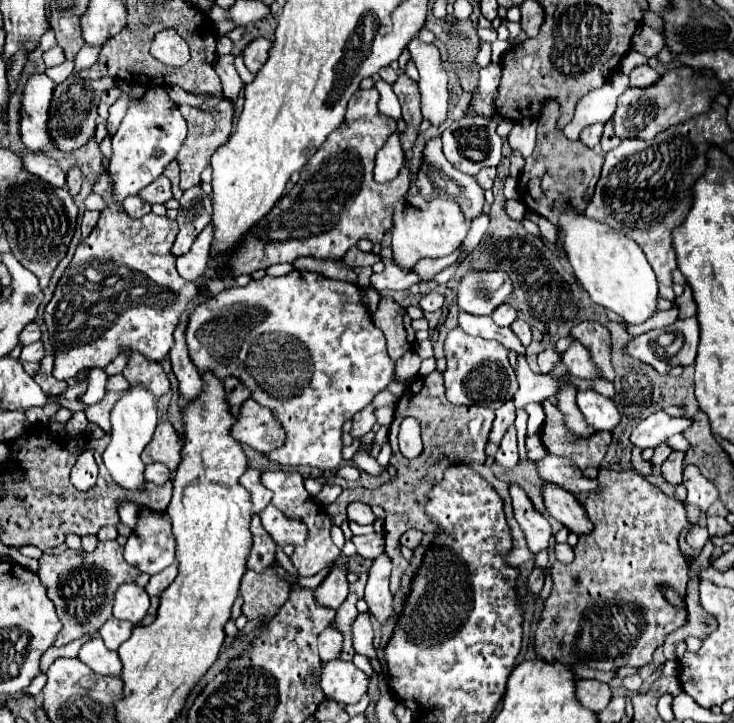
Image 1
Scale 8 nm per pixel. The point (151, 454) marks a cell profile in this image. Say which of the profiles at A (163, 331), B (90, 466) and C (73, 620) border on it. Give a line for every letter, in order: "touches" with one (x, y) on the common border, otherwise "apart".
A: apart
B: apart
C: apart

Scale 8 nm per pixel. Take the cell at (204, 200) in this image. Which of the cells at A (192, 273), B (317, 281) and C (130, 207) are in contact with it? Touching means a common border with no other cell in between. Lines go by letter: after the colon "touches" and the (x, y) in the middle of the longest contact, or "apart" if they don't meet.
A: touches (194, 241)
B: apart
C: apart

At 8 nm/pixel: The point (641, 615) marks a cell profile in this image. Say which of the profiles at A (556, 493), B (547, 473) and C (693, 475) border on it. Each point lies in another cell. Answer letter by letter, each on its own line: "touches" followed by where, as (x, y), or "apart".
A: touches (588, 519)
B: touches (596, 486)
C: touches (685, 512)

